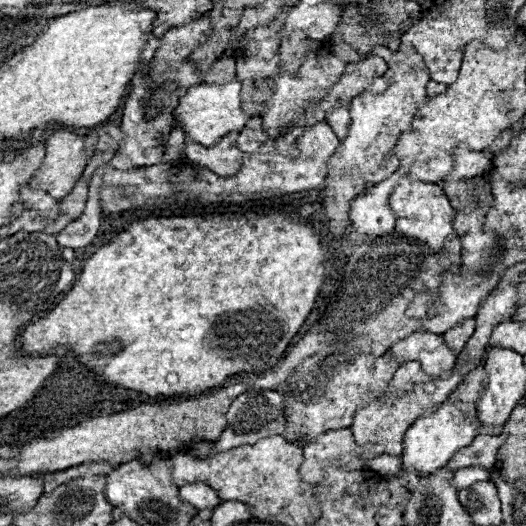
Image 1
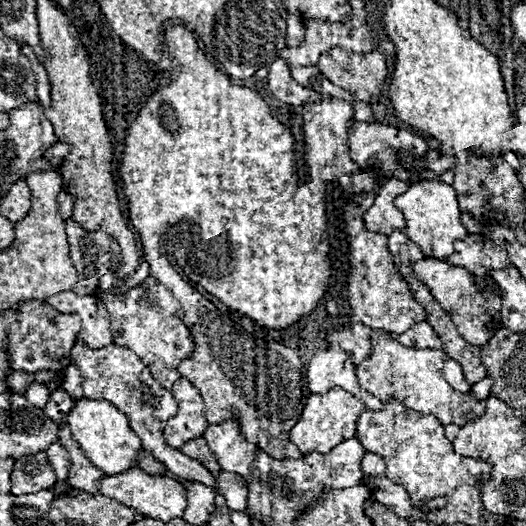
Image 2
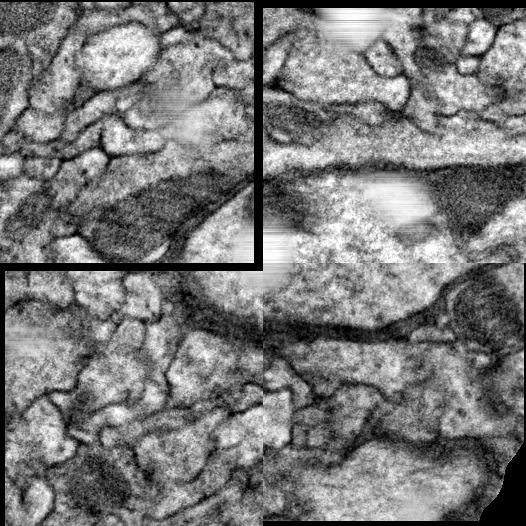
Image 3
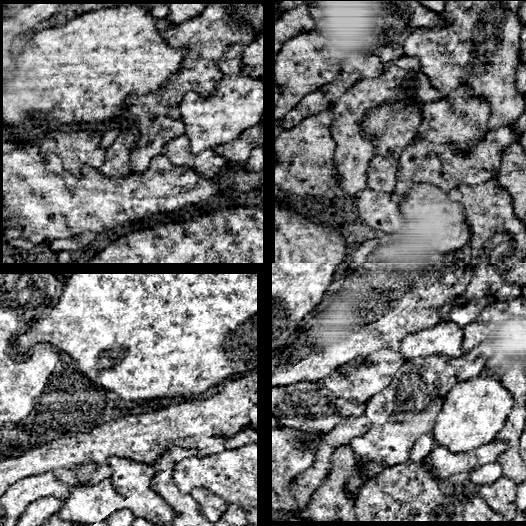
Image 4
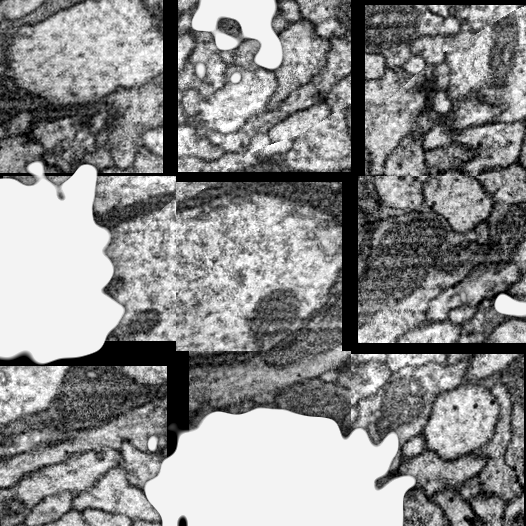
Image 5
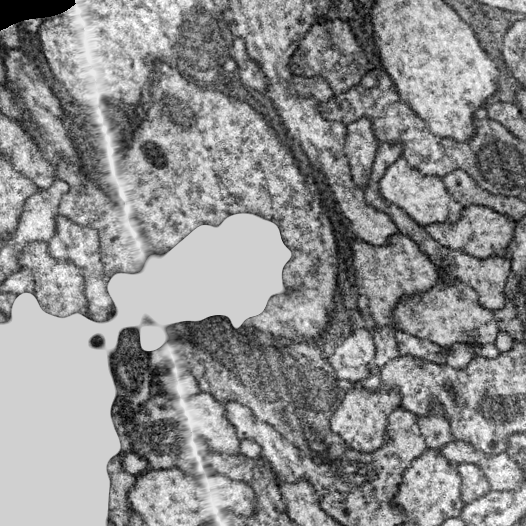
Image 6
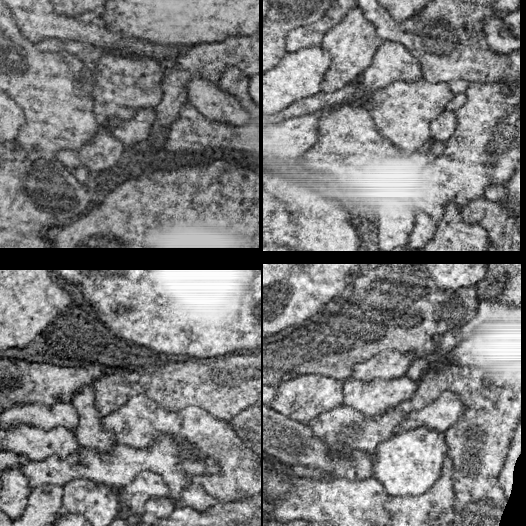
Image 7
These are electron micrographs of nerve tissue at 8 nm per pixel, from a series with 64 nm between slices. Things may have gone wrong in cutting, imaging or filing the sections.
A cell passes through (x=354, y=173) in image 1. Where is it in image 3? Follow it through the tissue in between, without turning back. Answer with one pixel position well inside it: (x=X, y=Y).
(x=112, y=373)

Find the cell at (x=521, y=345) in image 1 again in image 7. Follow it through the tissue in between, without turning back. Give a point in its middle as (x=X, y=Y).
(x=438, y=416)

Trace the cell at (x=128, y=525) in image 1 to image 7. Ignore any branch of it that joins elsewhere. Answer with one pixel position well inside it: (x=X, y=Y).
(x=45, y=503)

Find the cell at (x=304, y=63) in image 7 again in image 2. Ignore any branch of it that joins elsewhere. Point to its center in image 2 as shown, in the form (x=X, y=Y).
(x=432, y=216)

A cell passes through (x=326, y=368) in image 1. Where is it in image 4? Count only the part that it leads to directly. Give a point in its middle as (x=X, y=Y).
(x=358, y=381)

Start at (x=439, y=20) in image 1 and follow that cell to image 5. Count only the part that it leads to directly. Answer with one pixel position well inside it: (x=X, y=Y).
(x=495, y=57)

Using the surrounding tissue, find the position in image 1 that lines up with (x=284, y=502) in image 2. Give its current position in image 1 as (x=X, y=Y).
(x=506, y=253)

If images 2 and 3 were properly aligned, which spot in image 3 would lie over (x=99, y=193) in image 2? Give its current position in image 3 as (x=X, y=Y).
(x=372, y=143)

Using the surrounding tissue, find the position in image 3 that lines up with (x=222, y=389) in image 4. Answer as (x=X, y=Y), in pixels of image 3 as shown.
(x=314, y=172)

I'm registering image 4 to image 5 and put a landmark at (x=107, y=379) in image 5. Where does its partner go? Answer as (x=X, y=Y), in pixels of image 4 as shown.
(x=90, y=388)

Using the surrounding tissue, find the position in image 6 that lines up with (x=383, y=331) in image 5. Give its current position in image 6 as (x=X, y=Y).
(x=211, y=378)

